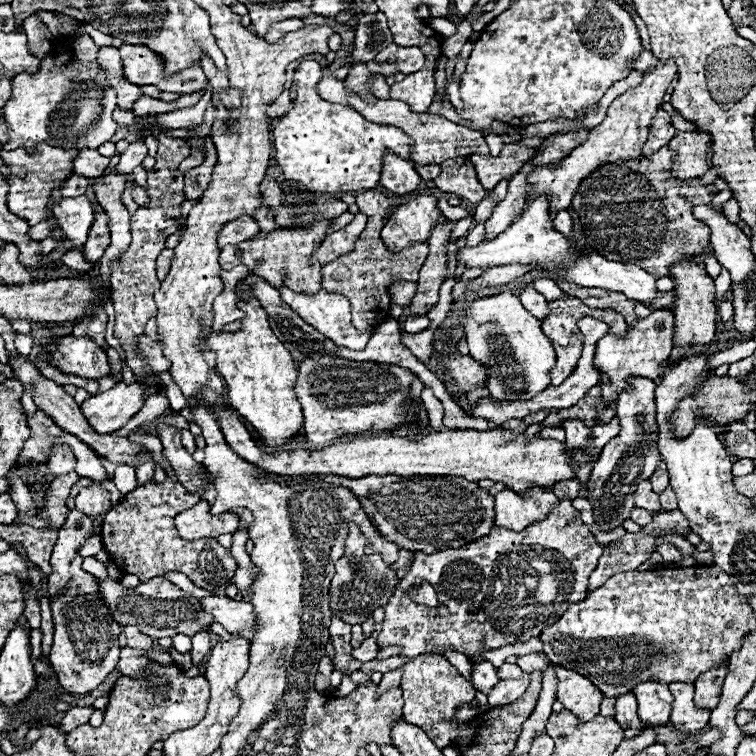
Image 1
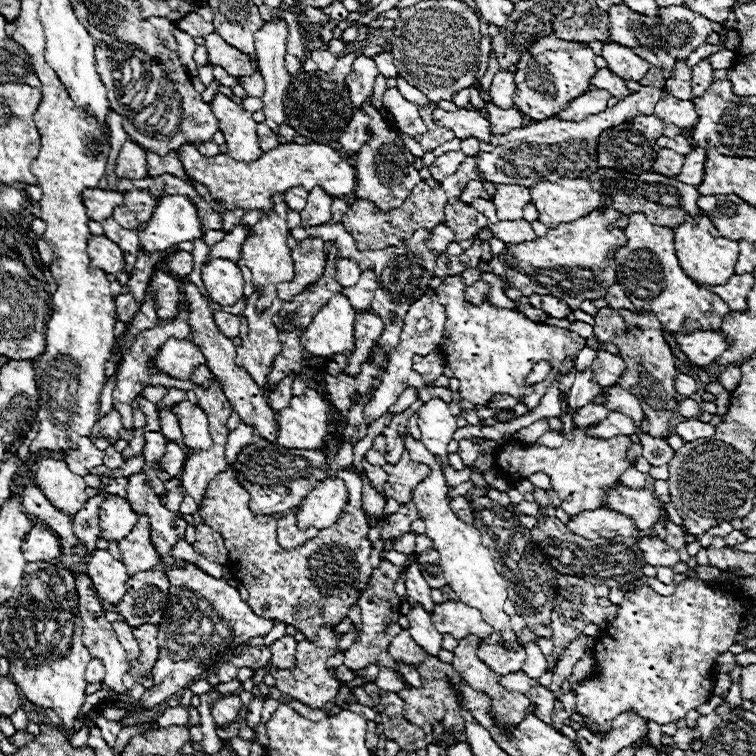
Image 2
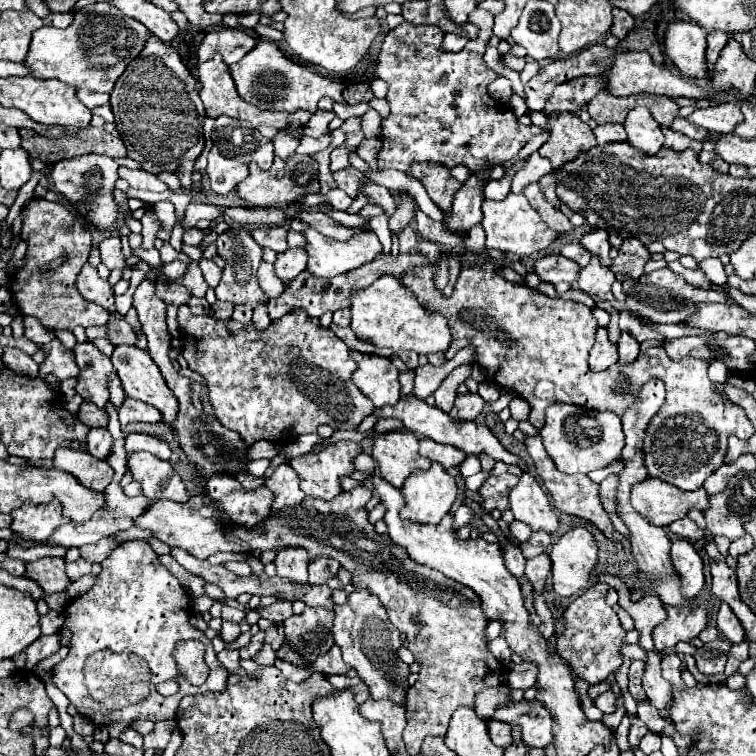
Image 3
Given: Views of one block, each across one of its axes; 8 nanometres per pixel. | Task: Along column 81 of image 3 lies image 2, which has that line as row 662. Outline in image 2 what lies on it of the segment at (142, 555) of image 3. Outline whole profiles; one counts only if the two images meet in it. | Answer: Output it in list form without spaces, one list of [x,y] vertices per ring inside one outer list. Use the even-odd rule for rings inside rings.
[[[698,578],[680,582],[672,596],[662,596],[654,592],[648,584],[626,592],[616,620],[596,636],[596,646],[592,650],[592,656],[596,660],[596,678],[582,682],[576,690],[576,710],[584,716],[584,724],[590,730],[608,732],[612,720],[626,710],[636,710],[642,718],[658,724],[668,724],[686,718],[690,710],[710,700],[710,670],[714,666],[712,652],[722,654],[736,642],[738,624],[746,618],[750,606],[752,598],[740,594],[738,588],[726,584],[708,586]]]

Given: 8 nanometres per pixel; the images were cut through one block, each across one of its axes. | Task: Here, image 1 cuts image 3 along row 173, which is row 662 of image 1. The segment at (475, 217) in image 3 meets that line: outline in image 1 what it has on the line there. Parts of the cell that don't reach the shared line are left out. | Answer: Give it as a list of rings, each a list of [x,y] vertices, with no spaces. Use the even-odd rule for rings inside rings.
[[[480,662],[478,666],[472,664],[472,684],[478,692],[490,694],[498,682],[500,682],[498,670],[490,662]]]

